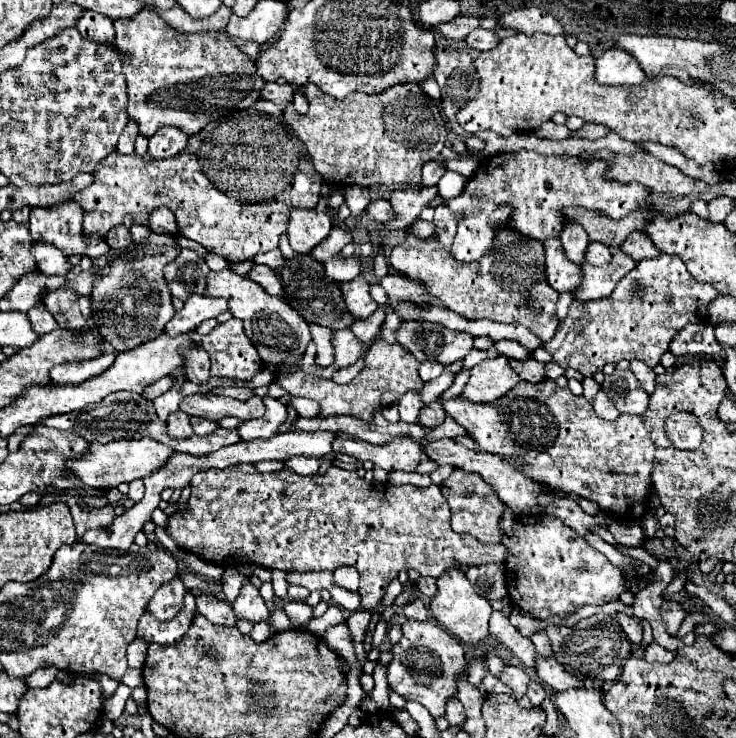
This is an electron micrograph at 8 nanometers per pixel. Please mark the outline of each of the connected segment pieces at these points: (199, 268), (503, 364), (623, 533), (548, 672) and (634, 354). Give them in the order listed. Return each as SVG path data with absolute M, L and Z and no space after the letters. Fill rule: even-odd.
M183 249L183 253L165 267L165 277L173 297L187 299L189 295L205 295L209 267L201 255L191 249Z
M501 355L497 359L485 359L475 365L461 395L473 403L495 401L519 381L519 375L515 375L515 371L507 363L507 357Z
M614 520L611 523L613 537L628 547L635 547L641 544L644 534L641 527L632 522L620 522Z
M535 655L535 673L537 677L547 683L553 691L561 691L567 687L577 687L583 685L577 677L573 677L571 673L563 671L563 667L551 657L543 657L543 655Z
M677 255L645 259L617 283L609 297L599 301L573 299L567 319L559 323L557 335L545 343L545 349L553 355L553 363L563 369L571 367L585 377L593 377L603 365L621 359L639 359L655 367L681 327L709 321L707 307L717 297L719 293L711 285L693 279ZM667 295L671 295L671 301L667 301Z

